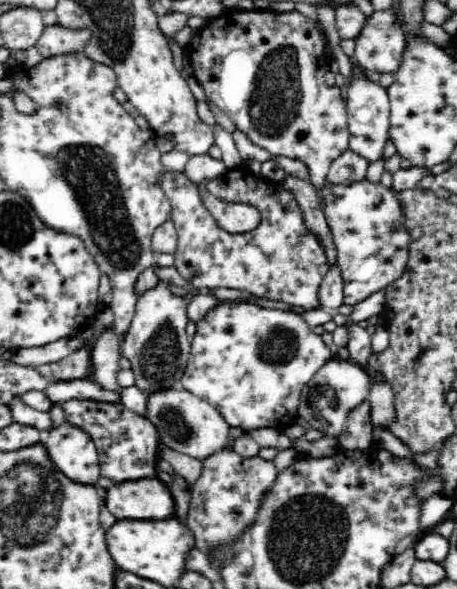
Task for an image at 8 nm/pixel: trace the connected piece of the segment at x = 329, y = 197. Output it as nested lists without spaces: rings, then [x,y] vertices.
[[[367,177],[344,185],[336,185],[326,179],[324,185],[312,186],[318,194],[336,245],[337,267],[344,281],[345,304],[356,305],[378,291],[385,291],[392,283],[398,283],[398,279],[404,277],[412,251],[412,238],[404,227],[404,204],[397,196],[400,191]]]

